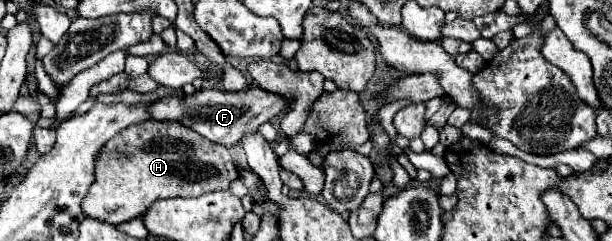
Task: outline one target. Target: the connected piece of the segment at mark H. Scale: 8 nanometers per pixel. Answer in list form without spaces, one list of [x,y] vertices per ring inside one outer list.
[[[145,121],[127,127],[109,139],[95,159],[95,181],[81,201],[85,217],[119,225],[141,217],[157,199],[201,197],[209,191],[225,191],[237,179],[229,151],[183,123]]]

